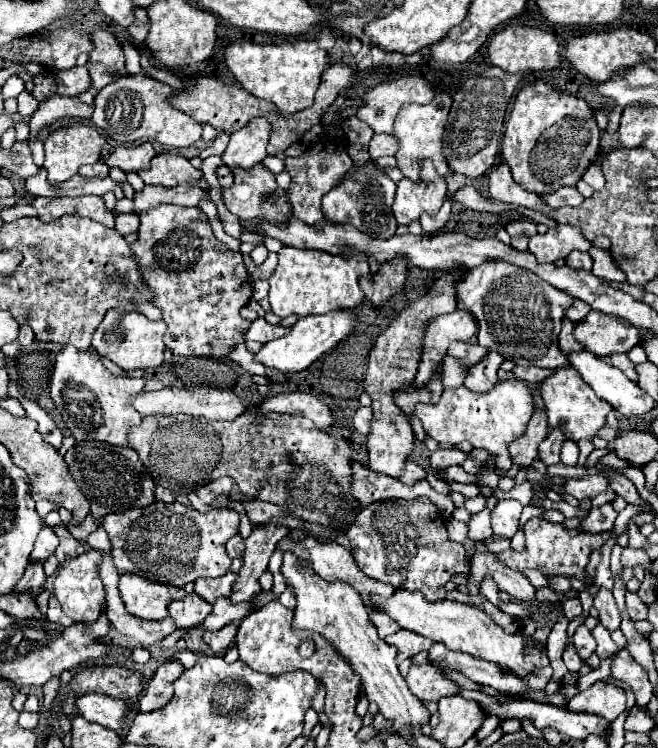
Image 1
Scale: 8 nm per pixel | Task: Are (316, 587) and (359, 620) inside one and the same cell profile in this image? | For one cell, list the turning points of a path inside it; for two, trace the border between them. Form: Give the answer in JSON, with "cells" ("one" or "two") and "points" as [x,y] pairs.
{"cells":"one","points":[[326,605],[357,613]]}

